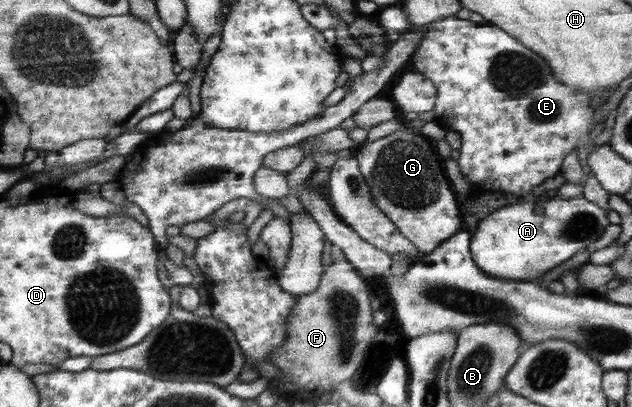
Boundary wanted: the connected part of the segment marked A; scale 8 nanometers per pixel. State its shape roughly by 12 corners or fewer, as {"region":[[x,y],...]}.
{"region":[[522,197],[478,222],[484,274],[540,284],[598,241],[608,210]]}

